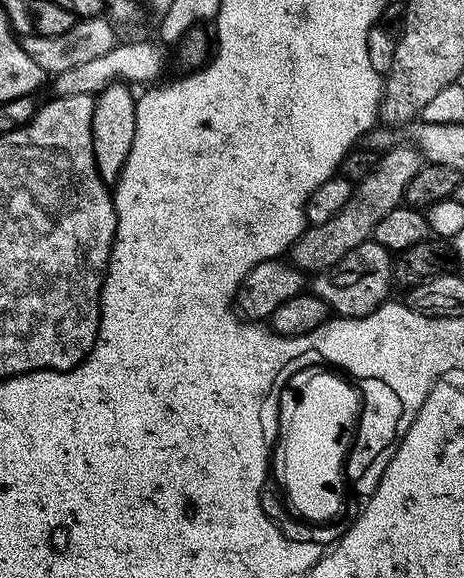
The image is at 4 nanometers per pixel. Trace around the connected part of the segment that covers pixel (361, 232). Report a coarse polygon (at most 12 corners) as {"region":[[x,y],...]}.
{"region":[[394,145],[332,219],[307,229],[292,266],[320,273],[372,240],[423,165]]}

